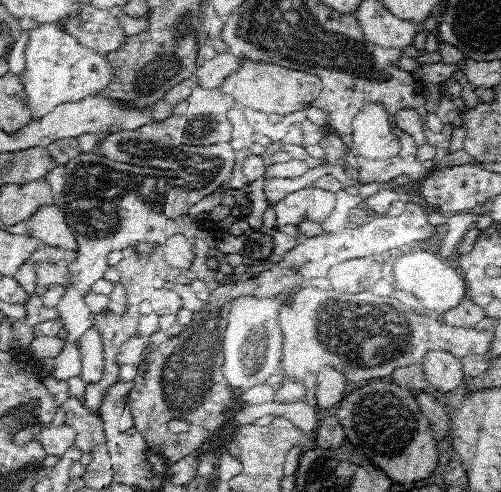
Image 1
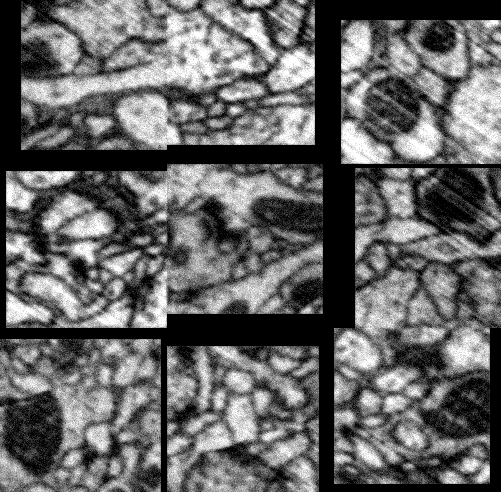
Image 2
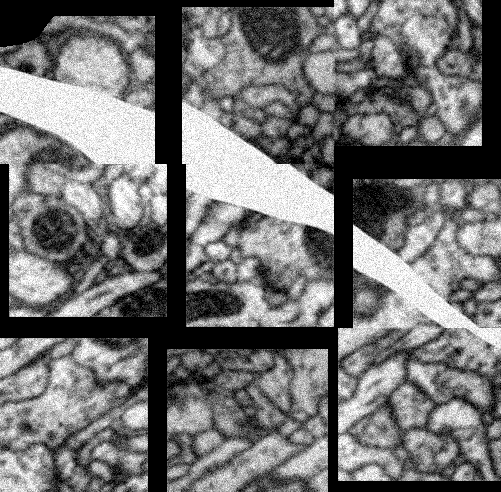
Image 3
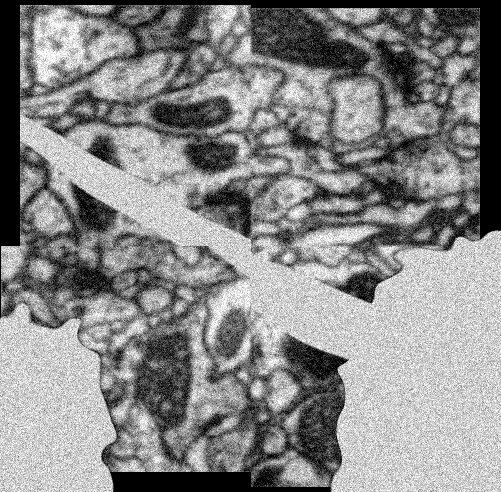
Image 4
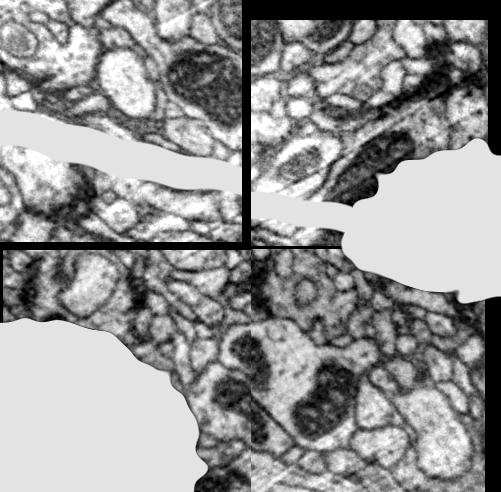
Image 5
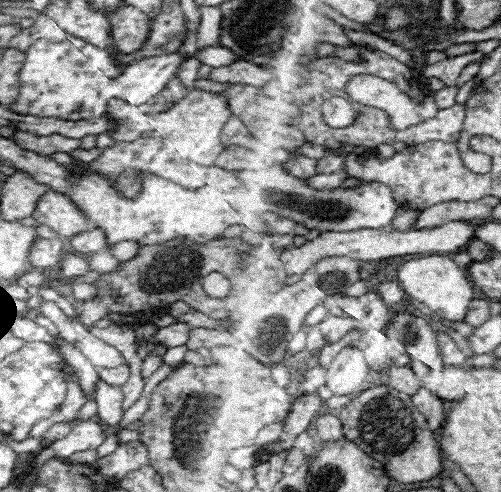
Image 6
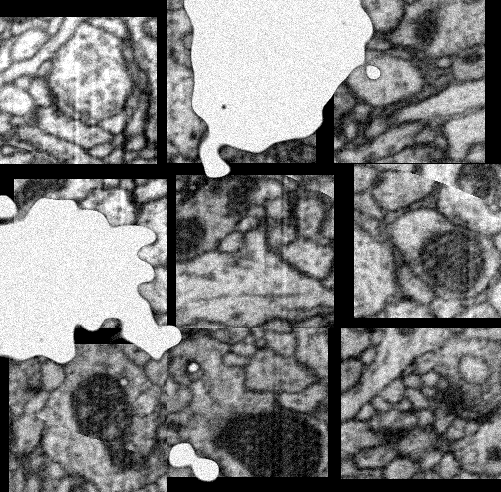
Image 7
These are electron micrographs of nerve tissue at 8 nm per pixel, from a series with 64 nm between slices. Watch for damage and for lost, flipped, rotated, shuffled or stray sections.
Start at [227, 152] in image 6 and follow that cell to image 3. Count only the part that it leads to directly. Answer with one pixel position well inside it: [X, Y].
[259, 360]

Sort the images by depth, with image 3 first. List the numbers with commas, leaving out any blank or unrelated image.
3, 2, 6, 7, 4, 5, 1

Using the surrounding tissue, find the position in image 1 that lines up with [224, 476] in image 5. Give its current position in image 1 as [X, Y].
[153, 87]

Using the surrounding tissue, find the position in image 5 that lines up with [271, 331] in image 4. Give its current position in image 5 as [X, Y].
[235, 126]

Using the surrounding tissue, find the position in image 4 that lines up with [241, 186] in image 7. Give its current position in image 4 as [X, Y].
[75, 274]

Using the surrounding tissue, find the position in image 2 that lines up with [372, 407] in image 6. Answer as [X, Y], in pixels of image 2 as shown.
[378, 90]

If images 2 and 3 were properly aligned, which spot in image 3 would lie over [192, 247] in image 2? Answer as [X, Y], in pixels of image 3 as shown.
[284, 246]

